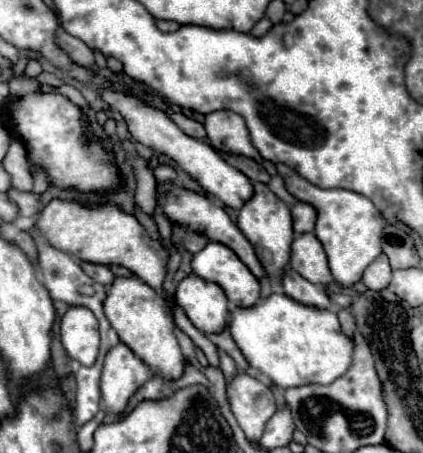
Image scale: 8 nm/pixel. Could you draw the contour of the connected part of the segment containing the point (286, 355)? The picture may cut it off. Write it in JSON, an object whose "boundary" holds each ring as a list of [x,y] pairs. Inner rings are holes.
{"boundary":[[[271,294],[253,308],[235,308],[231,312],[229,332],[249,366],[257,368],[271,380],[271,384],[279,388],[295,388],[303,384],[331,384],[347,372],[349,360],[353,356],[353,342],[341,332],[335,312],[303,306],[285,294]]]}

